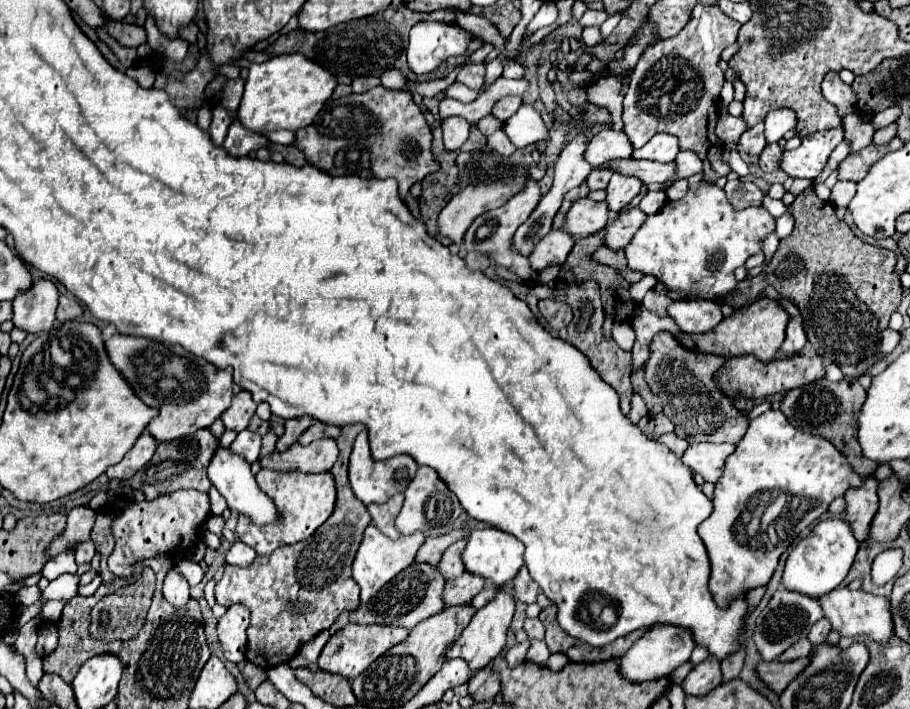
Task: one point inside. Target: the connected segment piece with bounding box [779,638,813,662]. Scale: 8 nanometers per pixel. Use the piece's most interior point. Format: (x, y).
(801, 648)

